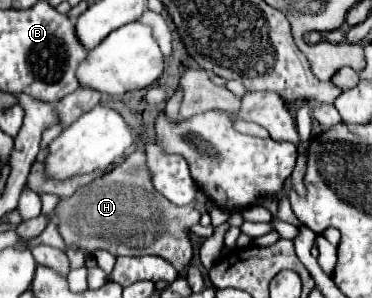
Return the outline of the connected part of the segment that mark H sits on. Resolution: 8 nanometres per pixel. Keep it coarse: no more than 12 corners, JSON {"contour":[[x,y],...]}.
{"contour":[[143,150],[57,210],[87,254],[193,260],[195,200],[153,186]]}

